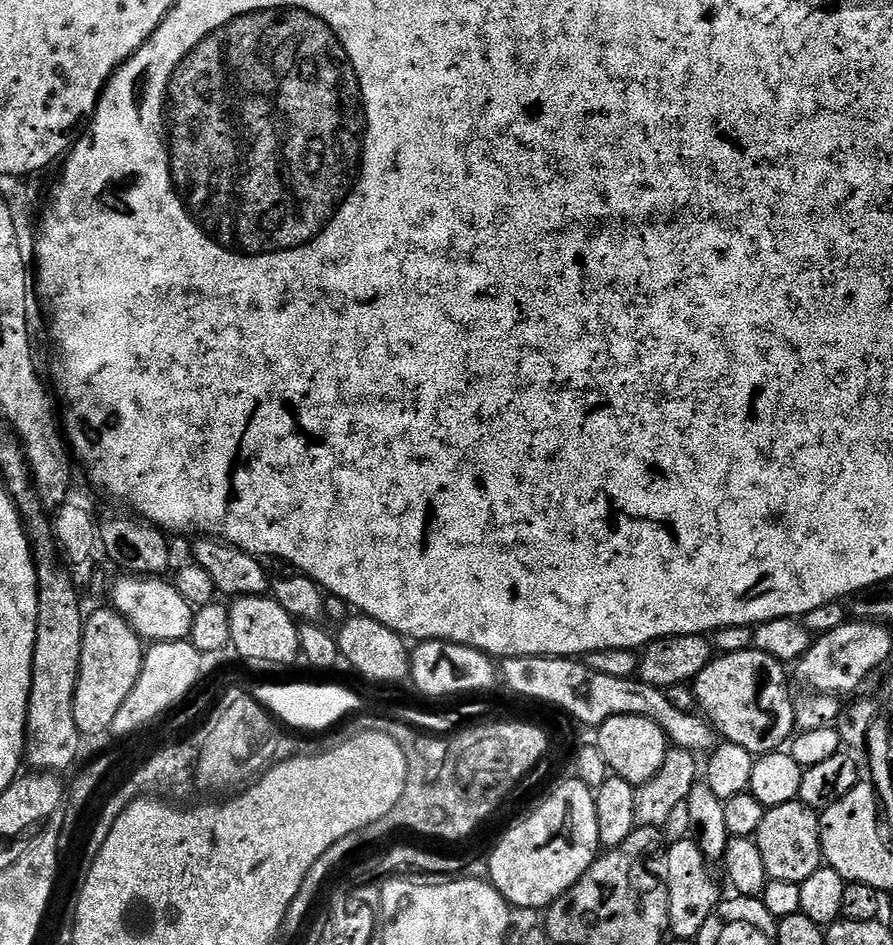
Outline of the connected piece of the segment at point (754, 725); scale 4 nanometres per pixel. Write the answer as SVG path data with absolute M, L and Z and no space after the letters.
M749 650L745 652L717 655L694 681L696 700L704 707L703 715L719 730L729 743L737 744L757 757L783 749L793 739L796 729L793 689L788 689L785 665L770 653Z

